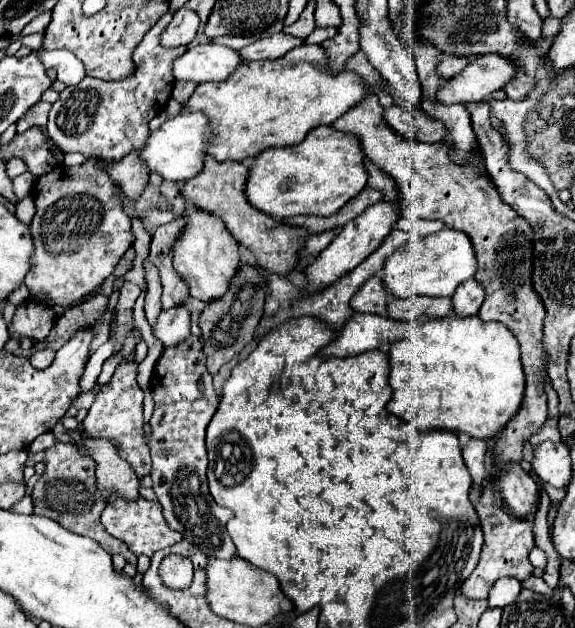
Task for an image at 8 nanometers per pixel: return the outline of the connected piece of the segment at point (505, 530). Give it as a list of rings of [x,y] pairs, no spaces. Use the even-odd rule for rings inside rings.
[[[486,481],[486,491],[482,493],[482,499],[476,503],[476,513],[482,523],[484,545],[482,545],[482,555],[480,555],[480,561],[478,561],[474,573],[462,585],[462,595],[466,599],[486,599],[490,587],[500,577],[516,577],[516,579],[524,581],[532,575],[532,565],[528,561],[528,553],[534,547],[532,525],[526,525],[526,521],[520,521],[514,517],[510,519],[510,515],[506,511],[502,511],[502,499],[494,491],[490,481]]]

